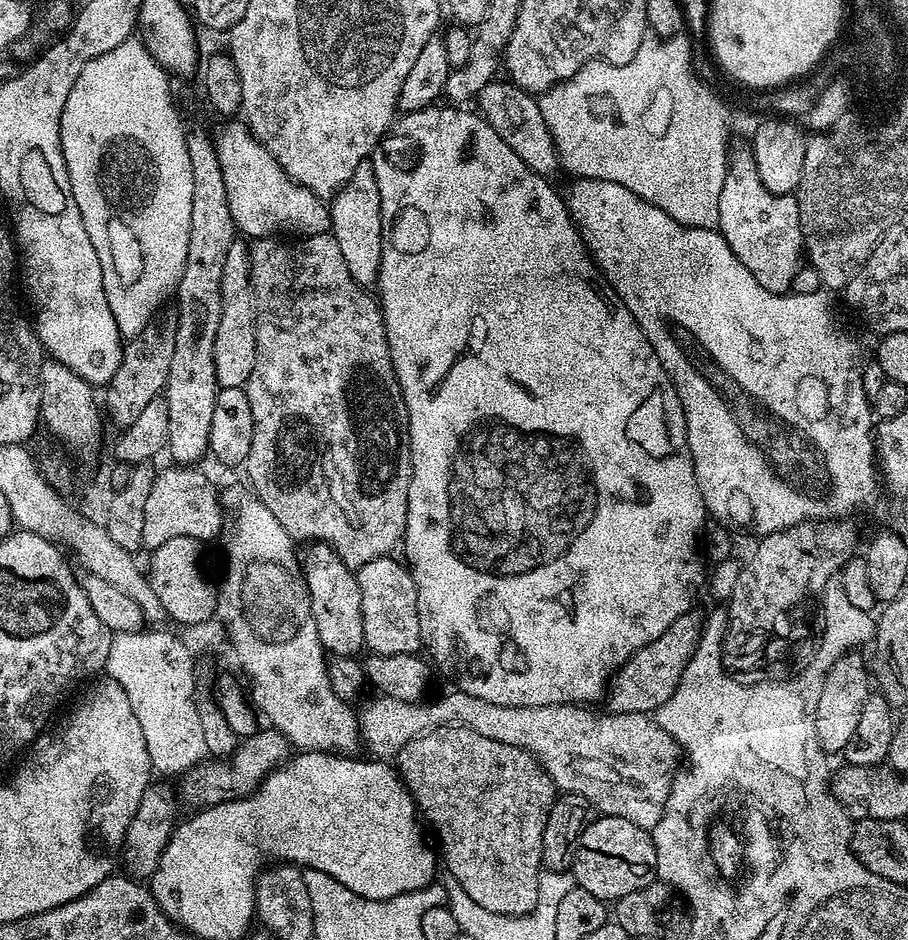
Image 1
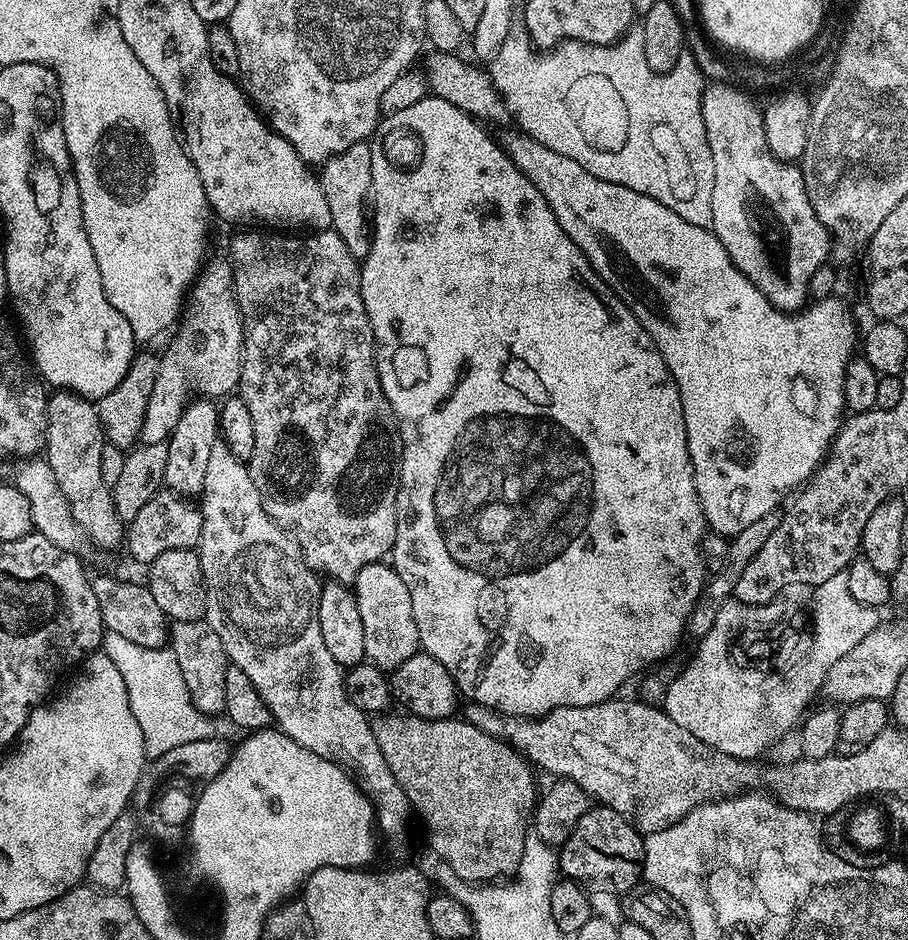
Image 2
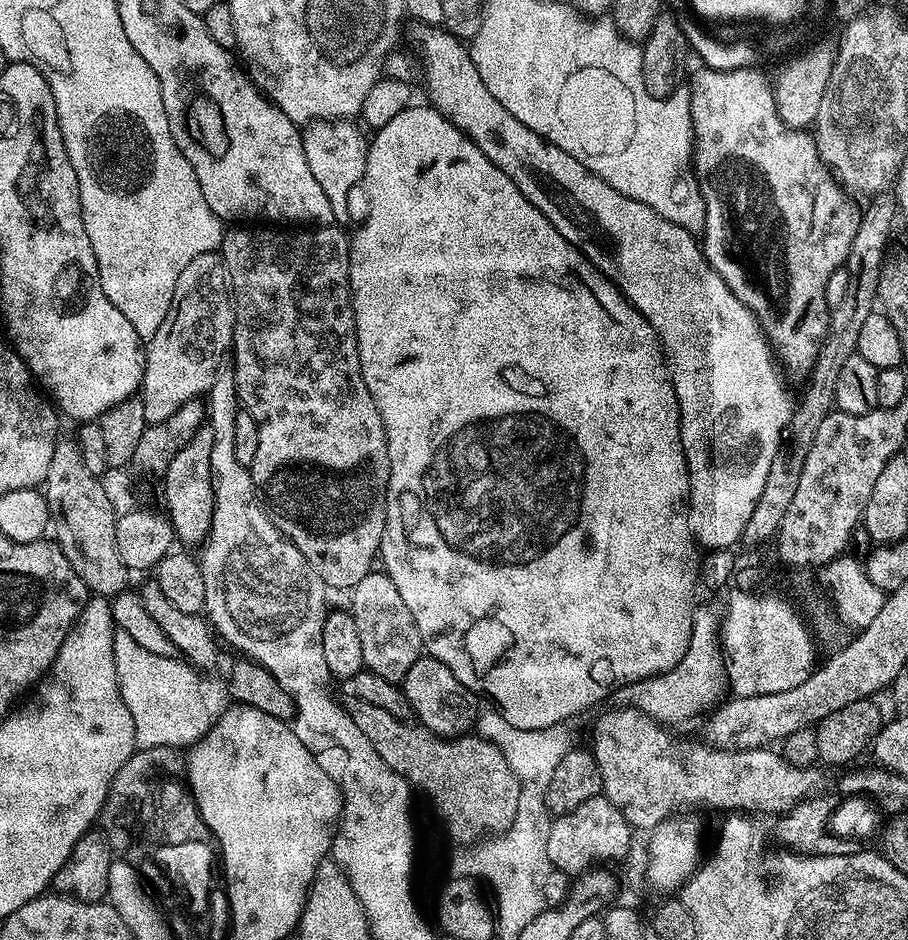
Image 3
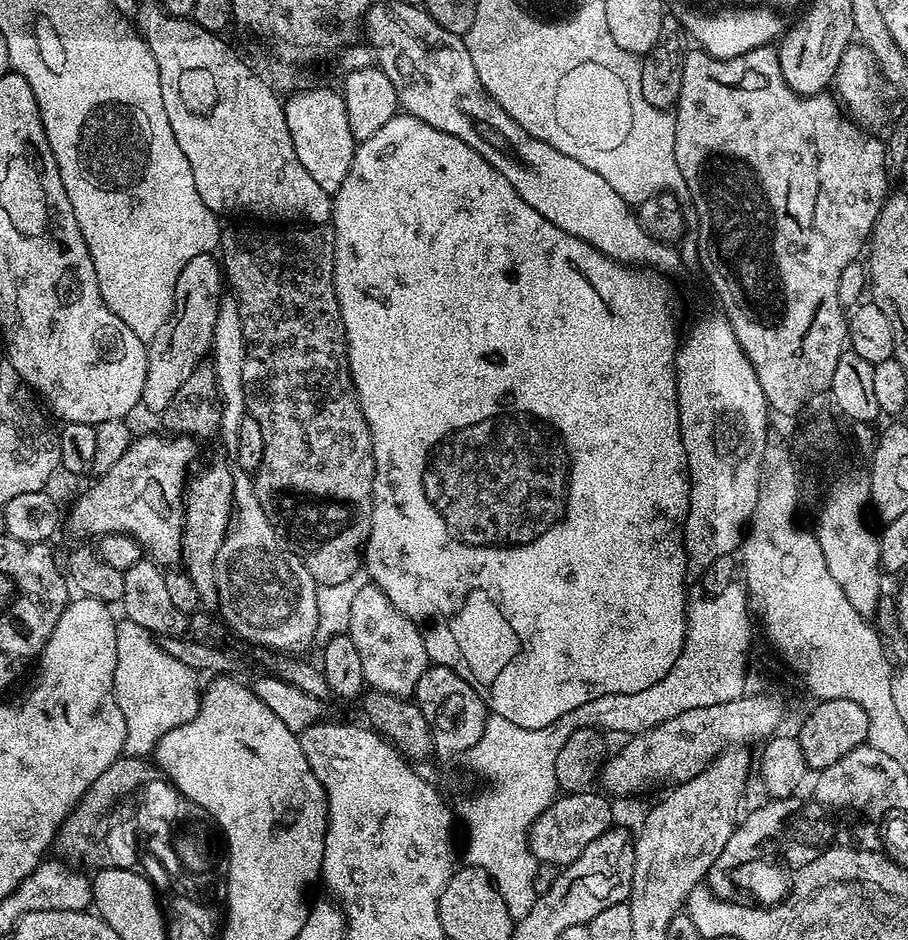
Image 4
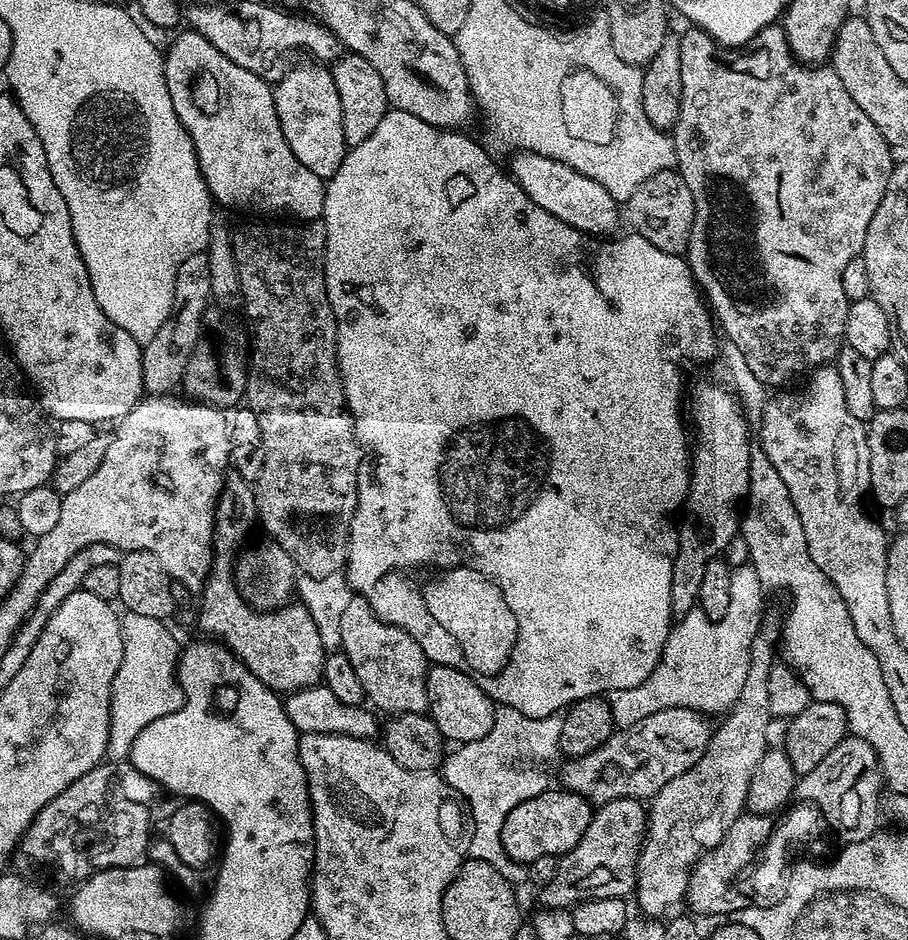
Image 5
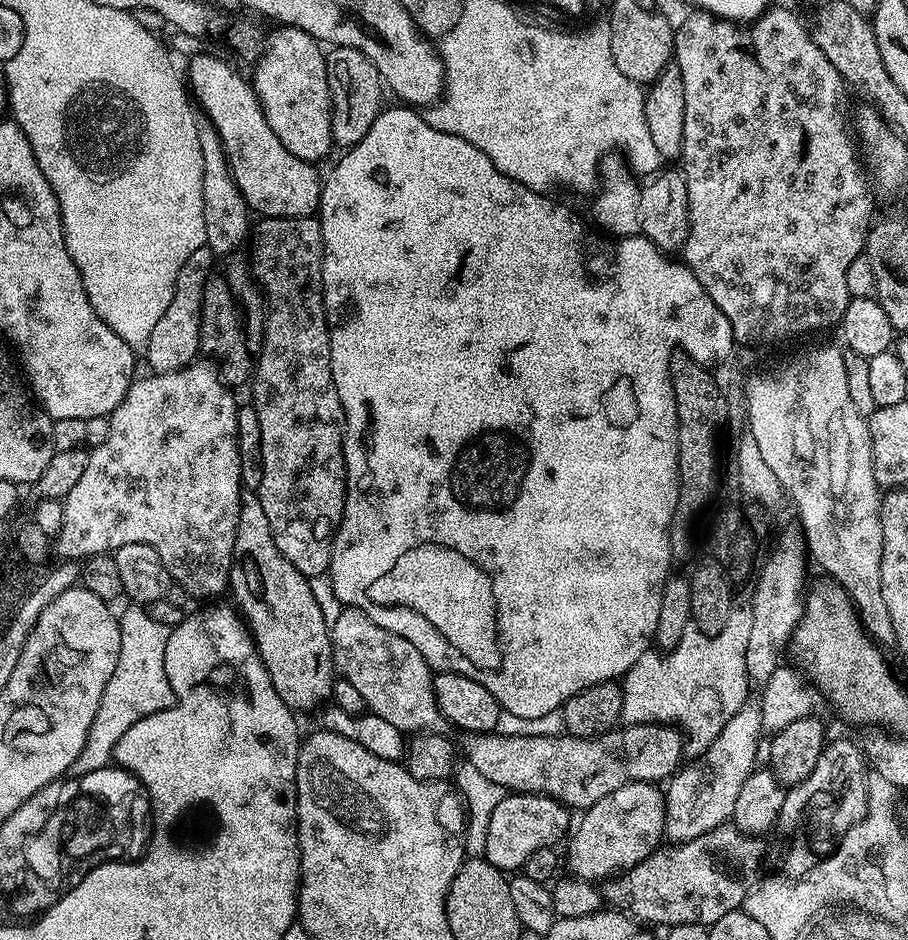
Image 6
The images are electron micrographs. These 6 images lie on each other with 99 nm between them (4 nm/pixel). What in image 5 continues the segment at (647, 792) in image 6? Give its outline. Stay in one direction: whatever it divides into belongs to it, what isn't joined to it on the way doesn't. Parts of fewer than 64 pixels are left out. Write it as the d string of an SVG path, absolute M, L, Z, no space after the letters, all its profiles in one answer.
M627 796L599 805L580 841L559 857L554 878L539 889L541 905L571 910L582 900L631 897L636 887L636 864L645 840L645 825L646 808L641 801Z

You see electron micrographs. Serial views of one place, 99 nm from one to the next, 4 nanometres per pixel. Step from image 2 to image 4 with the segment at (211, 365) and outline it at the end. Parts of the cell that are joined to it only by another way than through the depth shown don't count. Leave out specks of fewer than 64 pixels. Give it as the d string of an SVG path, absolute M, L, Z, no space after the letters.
M205 254L190 258L190 262L182 266L182 274L178 274L172 299L170 326L165 327L159 336L147 341L148 361L142 404L145 409L148 407L155 414L166 410L167 404L174 398L182 382L193 374L195 368L209 355L219 299L216 278L220 276L219 265L212 259L211 255Z

